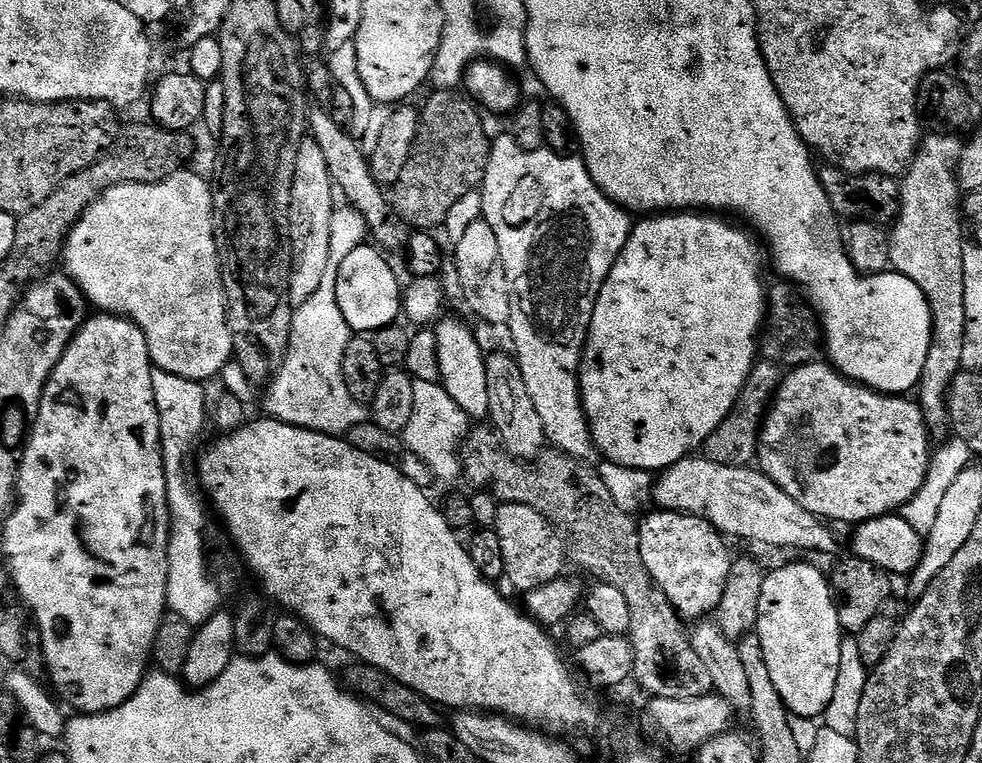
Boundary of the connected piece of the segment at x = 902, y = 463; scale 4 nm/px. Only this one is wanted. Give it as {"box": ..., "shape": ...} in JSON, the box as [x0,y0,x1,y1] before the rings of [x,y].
{"box":[759,363,934,526],"shape":[[[820,363],[801,364],[781,379],[760,427],[759,471],[786,490],[798,506],[825,522],[841,520],[859,526],[879,516],[899,513],[926,482],[932,462],[934,440],[919,403],[904,394],[876,392],[849,380],[831,363]]]}

